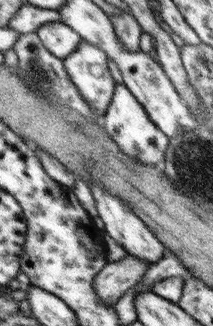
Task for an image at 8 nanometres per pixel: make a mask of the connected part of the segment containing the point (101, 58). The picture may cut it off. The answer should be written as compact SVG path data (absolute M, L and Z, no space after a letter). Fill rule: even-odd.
M82 40L79 48L63 59L64 68L79 94L99 117L107 112L116 86L107 58L95 44Z

